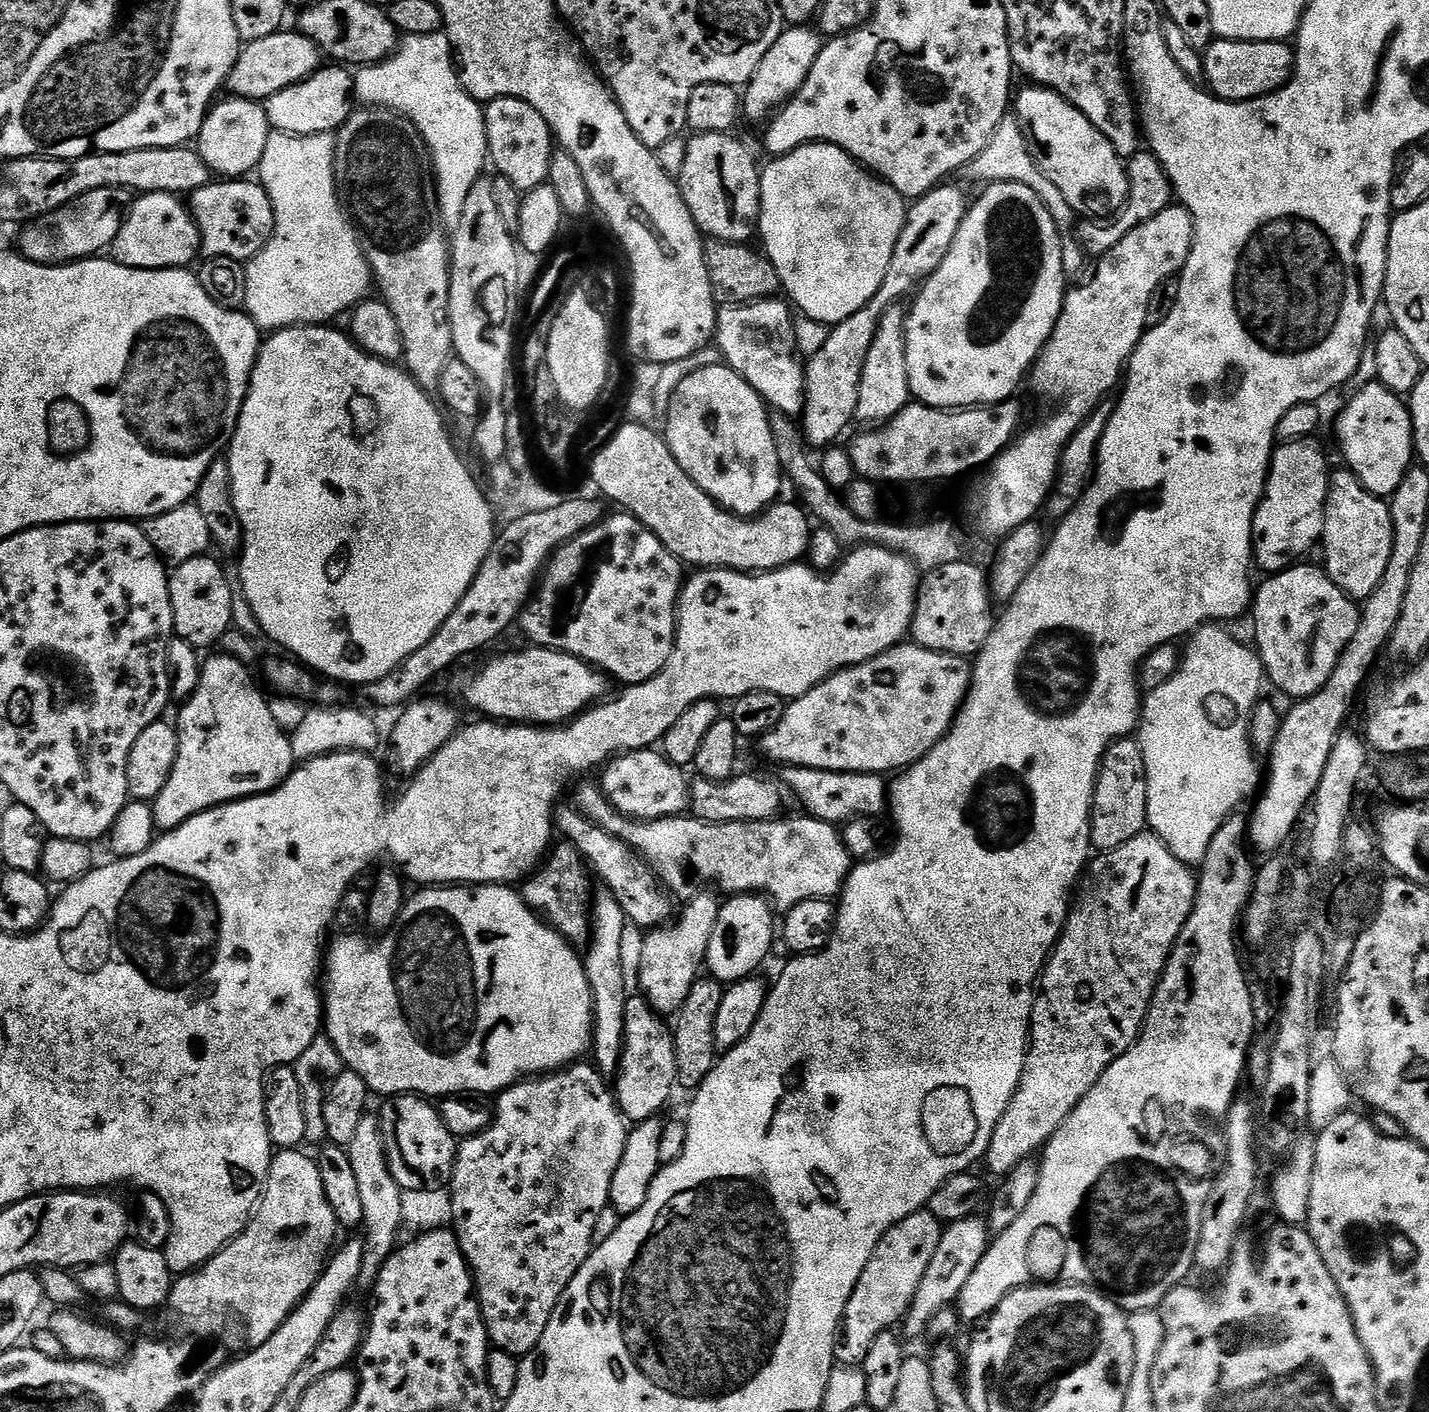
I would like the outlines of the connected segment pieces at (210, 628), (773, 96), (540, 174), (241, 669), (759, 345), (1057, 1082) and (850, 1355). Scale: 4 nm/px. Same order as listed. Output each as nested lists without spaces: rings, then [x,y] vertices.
[[[205,554],[203,556],[199,556],[198,558],[190,558],[190,562],[182,562],[181,564],[175,565],[171,569],[168,585],[170,586],[170,602],[172,603],[172,609],[174,610],[174,632],[177,637],[181,640],[185,640],[186,642],[190,642],[190,646],[194,646],[197,650],[205,650],[204,648],[208,648],[213,644],[213,646],[219,645],[220,640],[225,636],[226,633],[233,627],[232,624],[232,588],[234,592],[234,584],[228,581],[228,576],[224,573],[224,568],[219,564],[221,561],[219,559],[211,560],[211,555]]]
[[[788,26],[766,50],[766,58],[758,62],[758,70],[752,75],[742,92],[742,116],[747,120],[767,121],[777,110],[787,104],[789,98],[803,86],[822,47],[822,36],[812,26]]]
[[[513,96],[489,100],[484,108],[484,125],[490,164],[497,168],[495,171],[499,175],[510,178],[510,182],[514,182],[522,194],[533,192],[538,186],[548,183],[554,137],[546,118],[542,118],[542,114],[538,114],[530,102]]]
[[[219,655],[209,660],[207,657],[201,663],[198,686],[192,697],[179,705],[180,717],[174,720],[178,734],[178,758],[174,762],[174,770],[170,770],[170,782],[166,782],[166,786],[162,786],[162,794],[151,801],[154,822],[161,833],[173,832],[192,816],[220,804],[270,792],[288,777],[294,767],[289,733],[283,732],[278,722],[274,722],[274,714],[270,714],[268,705],[269,697],[263,696],[261,685],[252,681],[249,665],[243,664],[237,656]]]
[[[784,298],[758,300],[755,304],[724,306],[716,313],[714,344],[724,355],[724,364],[735,370],[755,390],[769,409],[777,408],[788,416],[799,417],[804,410],[804,370],[802,355],[796,345],[793,309]]]
[[[1148,830],[1118,846],[1118,850],[1097,855],[1091,861],[1082,887],[1075,893],[1068,922],[1038,981],[1028,1057],[1020,1085],[990,1138],[986,1165],[996,1178],[1007,1177],[1023,1160],[1035,1157],[1066,1122],[1074,1106],[1086,1098],[1098,1078],[1140,1037],[1156,984],[1164,975],[1172,947],[1192,913],[1197,883],[1197,873],[1174,858],[1168,845]]]
[[[921,1210],[898,1222],[880,1239],[870,1262],[866,1262],[866,1270],[862,1270],[862,1278],[858,1278],[858,1286],[854,1286],[854,1294],[850,1294],[850,1302],[846,1302],[836,1345],[836,1359],[841,1365],[863,1365],[874,1338],[895,1329],[908,1315],[918,1282],[934,1260],[941,1233],[942,1221],[933,1212]]]

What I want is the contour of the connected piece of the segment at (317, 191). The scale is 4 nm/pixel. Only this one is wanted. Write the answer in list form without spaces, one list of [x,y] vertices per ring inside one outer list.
[[[275,130],[269,131],[266,138],[266,150],[260,159],[258,169],[258,182],[266,190],[266,194],[272,203],[274,210],[274,230],[268,240],[268,245],[246,264],[246,302],[243,311],[247,312],[258,327],[265,333],[280,332],[284,328],[299,328],[302,324],[327,325],[335,316],[347,313],[356,307],[361,300],[369,295],[368,287],[373,287],[372,267],[368,265],[368,260],[364,256],[364,248],[360,245],[360,237],[342,203],[340,194],[336,190],[336,138],[333,133],[323,132],[313,136],[291,136],[285,132]]]

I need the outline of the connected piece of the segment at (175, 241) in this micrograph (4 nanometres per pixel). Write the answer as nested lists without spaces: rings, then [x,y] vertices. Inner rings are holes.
[[[145,192],[132,201],[128,217],[118,230],[110,249],[111,259],[122,266],[158,270],[159,268],[188,268],[195,256],[201,255],[200,231],[189,205],[179,195],[170,192]]]

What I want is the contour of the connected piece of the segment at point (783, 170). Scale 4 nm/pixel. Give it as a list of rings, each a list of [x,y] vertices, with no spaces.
[[[804,144],[796,148],[790,154],[777,156],[772,164],[763,165],[760,173],[760,223],[758,225],[758,240],[761,240],[762,251],[768,261],[778,270],[781,289],[786,293],[787,299],[797,309],[801,308],[803,315],[810,320],[816,320],[820,324],[835,326],[842,323],[854,310],[862,310],[874,294],[878,294],[878,286],[882,286],[882,278],[886,278],[886,270],[890,270],[890,258],[894,258],[894,246],[898,246],[898,234],[902,234],[902,226],[908,217],[909,205],[906,197],[894,186],[890,186],[885,180],[868,171],[867,168],[856,163],[856,159],[846,150],[842,150],[837,144]]]

